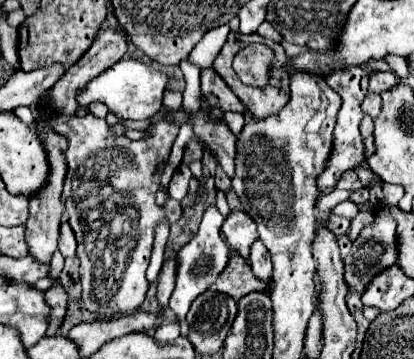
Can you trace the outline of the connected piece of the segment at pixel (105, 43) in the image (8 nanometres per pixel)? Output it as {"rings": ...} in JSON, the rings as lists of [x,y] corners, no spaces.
{"rings":[[[104,29],[104,31],[100,31],[98,37],[96,37],[96,41],[92,43],[92,47],[82,55],[82,59],[80,59],[76,65],[72,65],[60,80],[47,90],[46,94],[50,101],[50,109],[60,109],[60,113],[72,115],[72,113],[76,111],[76,107],[78,107],[78,103],[76,103],[76,93],[78,93],[80,89],[84,89],[84,85],[86,85],[88,81],[92,81],[92,79],[98,77],[102,71],[106,71],[110,65],[114,65],[116,61],[120,61],[120,59],[124,57],[126,49],[128,49],[128,41],[126,41],[126,37],[124,37],[122,31],[118,31],[118,29]]]}

